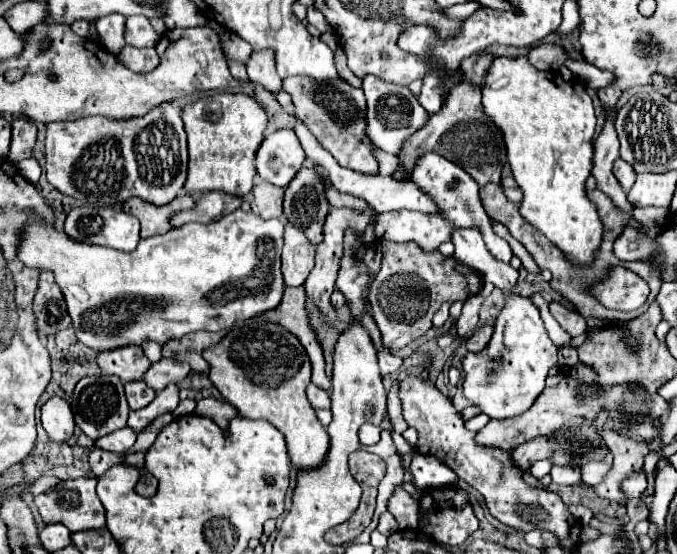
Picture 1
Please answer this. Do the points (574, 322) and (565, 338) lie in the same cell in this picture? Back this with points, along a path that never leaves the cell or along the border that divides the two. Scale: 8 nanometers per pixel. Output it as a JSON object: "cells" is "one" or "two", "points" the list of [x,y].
{"cells":"two","points":[[549,299],[551,315],[555,317],[559,325],[566,332],[573,336]]}

